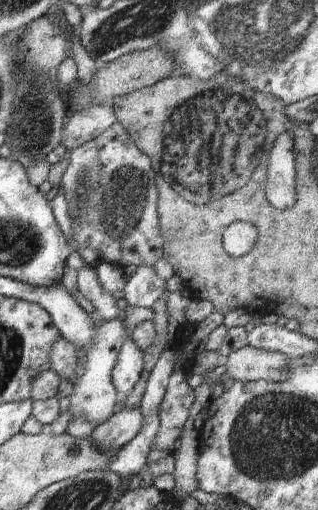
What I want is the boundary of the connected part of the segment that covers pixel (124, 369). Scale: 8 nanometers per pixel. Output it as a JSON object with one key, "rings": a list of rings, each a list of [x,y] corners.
{"rings":[[[129,336],[120,351],[116,366],[113,367],[113,383],[124,395],[137,387],[143,375],[143,351]]]}

